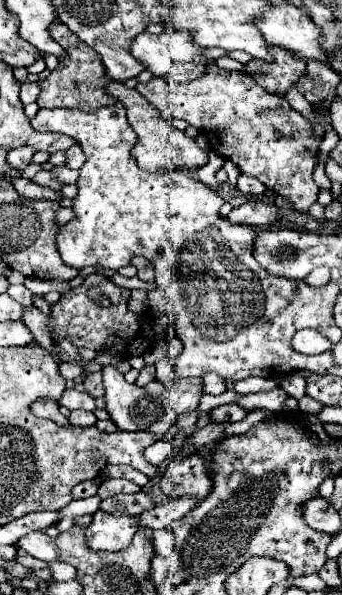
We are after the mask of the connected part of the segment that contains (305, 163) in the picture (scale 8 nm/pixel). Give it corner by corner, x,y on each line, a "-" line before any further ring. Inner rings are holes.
211,64
201,78
175,84
163,78
153,78
137,84
137,90
169,120
183,118
189,126
205,132
211,148
223,158
231,160
243,174
259,178
269,190
291,202
293,210
307,212
317,202
319,186
313,182
313,168
317,164
319,138
315,138
311,124
293,110
279,94
269,94
249,74
227,72

